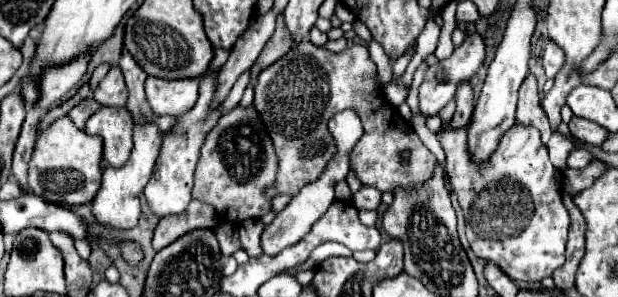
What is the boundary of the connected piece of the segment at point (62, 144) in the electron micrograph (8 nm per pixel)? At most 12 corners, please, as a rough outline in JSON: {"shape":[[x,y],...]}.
{"shape":[[61,116],[37,136],[29,188],[61,206],[101,186],[101,138]]}

